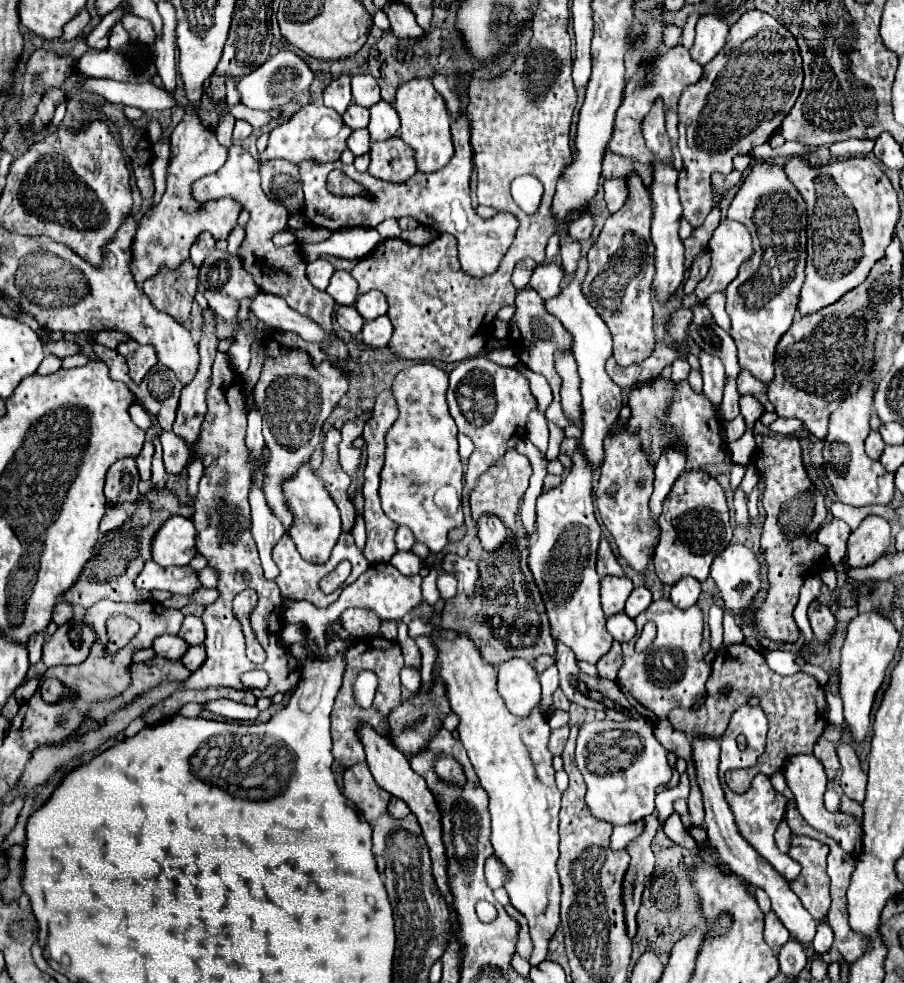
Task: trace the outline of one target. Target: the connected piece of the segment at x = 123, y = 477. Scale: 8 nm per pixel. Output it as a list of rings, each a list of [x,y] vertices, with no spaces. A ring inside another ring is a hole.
[[[130,458],[124,462],[116,462],[106,474],[106,486],[104,486],[106,504],[108,506],[116,506],[124,502],[136,504],[136,500],[140,498],[138,484],[140,484],[140,476],[136,462]]]

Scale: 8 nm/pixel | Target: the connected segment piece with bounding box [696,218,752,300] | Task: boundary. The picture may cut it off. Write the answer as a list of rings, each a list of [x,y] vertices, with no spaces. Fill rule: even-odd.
[[[724,218],[716,228],[710,244],[712,266],[708,276],[696,286],[696,296],[706,300],[714,292],[724,292],[736,278],[740,264],[752,256],[752,240],[744,224]]]

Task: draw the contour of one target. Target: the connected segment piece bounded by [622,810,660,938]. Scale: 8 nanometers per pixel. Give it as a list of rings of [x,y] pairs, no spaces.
[[[656,810],[646,818],[646,830],[628,842],[624,848],[630,854],[630,866],[624,874],[624,886],[622,886],[622,904],[624,904],[624,916],[626,916],[626,932],[628,938],[636,936],[638,924],[636,924],[636,912],[640,908],[642,892],[646,888],[646,882],[652,878],[656,868],[654,852],[650,850],[650,842],[658,830],[660,822],[656,818]]]

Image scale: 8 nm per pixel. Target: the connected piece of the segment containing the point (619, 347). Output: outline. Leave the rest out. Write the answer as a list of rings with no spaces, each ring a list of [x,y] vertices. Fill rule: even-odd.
[[[628,176],[630,198],[616,214],[612,214],[596,244],[588,252],[588,274],[582,282],[584,296],[606,322],[614,338],[614,358],[620,366],[640,364],[656,342],[652,328],[652,278],[654,278],[654,246],[650,240],[652,198],[642,180]]]

